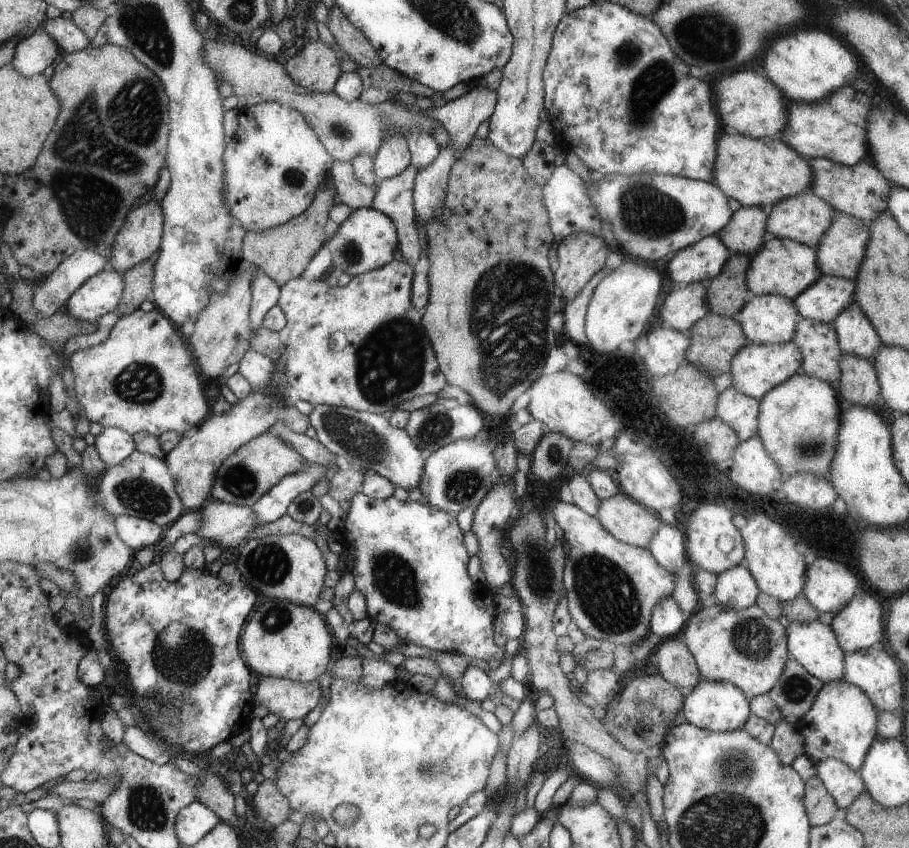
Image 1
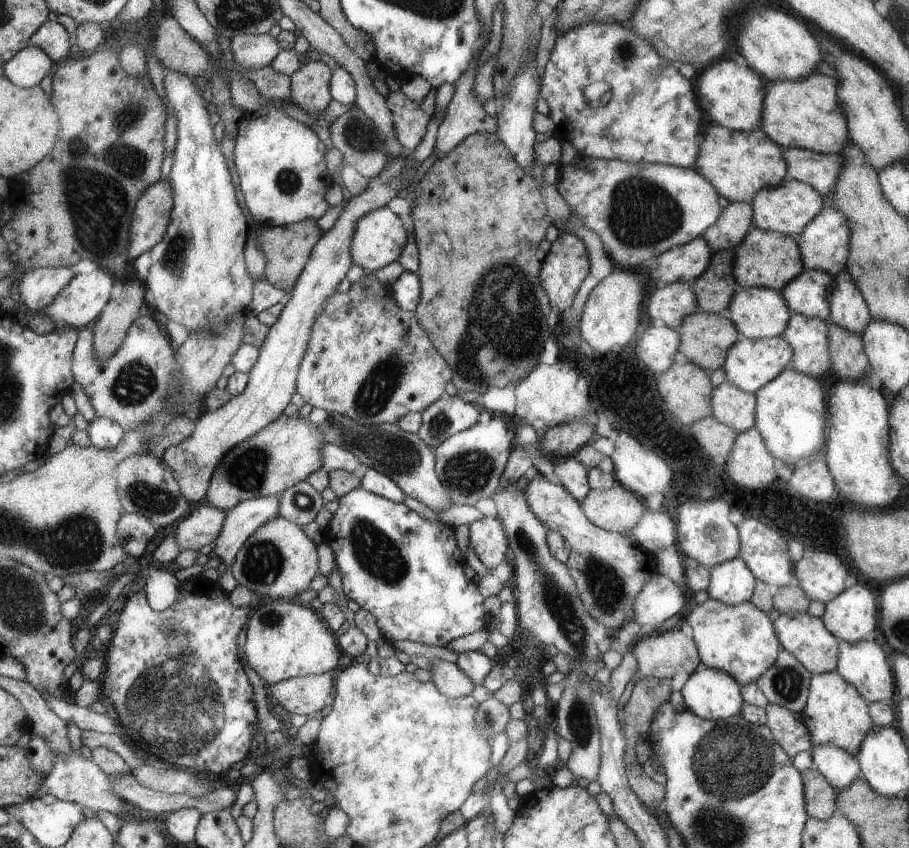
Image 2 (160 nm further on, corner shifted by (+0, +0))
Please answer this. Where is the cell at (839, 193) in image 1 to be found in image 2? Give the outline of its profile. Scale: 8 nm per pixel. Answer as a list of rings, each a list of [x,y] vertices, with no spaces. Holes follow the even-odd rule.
[[[782,148],[788,180],[796,179],[809,184],[822,196],[833,191],[843,156],[838,153],[824,154],[801,148]]]

